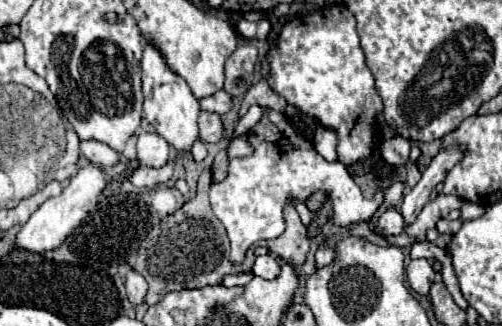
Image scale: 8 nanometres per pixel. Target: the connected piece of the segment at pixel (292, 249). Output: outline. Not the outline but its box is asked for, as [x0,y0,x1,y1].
[261,206,309,266]

